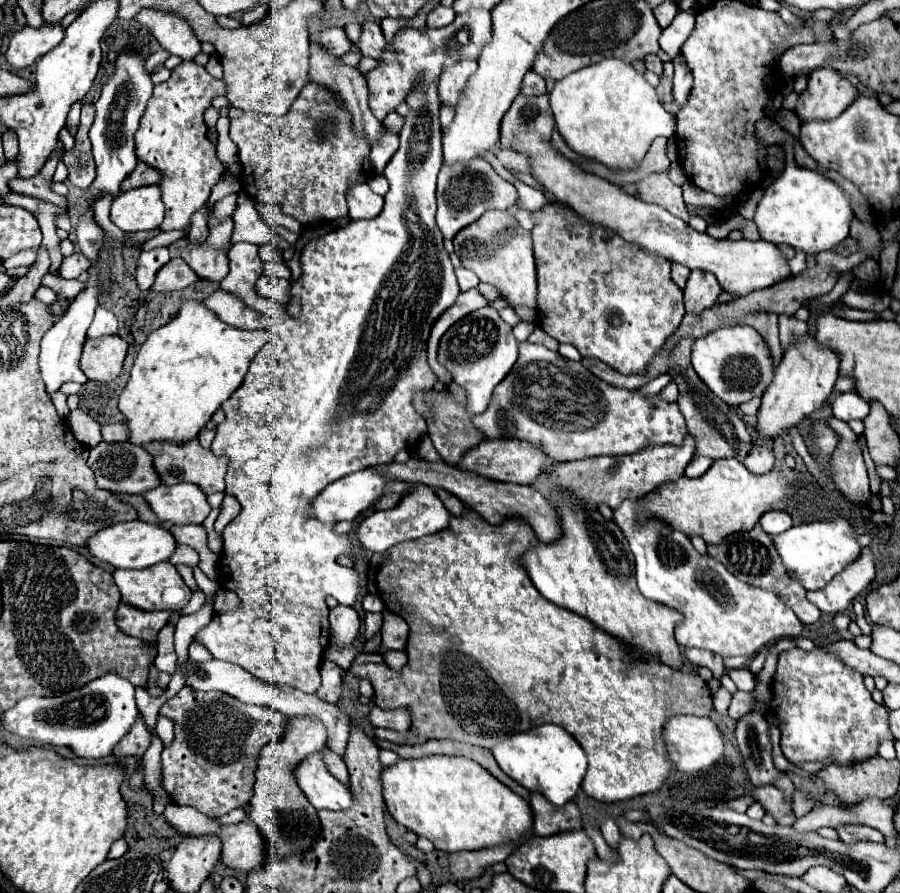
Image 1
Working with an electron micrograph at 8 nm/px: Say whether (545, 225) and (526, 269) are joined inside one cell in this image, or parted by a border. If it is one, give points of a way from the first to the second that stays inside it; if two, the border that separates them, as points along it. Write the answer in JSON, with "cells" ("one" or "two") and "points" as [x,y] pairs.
{"cells":"two","points":[[531,232],[531,237],[533,238],[534,258],[537,268],[536,308]]}

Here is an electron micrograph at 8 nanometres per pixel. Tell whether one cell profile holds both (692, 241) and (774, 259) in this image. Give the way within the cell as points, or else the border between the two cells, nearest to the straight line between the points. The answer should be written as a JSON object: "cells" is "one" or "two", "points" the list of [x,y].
{"cells":"one","points":[[732,257]]}

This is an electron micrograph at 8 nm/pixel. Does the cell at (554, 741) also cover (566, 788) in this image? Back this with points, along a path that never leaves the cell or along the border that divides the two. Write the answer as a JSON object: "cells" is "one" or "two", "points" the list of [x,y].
{"cells":"one","points":[[560,763],[564,777]]}

